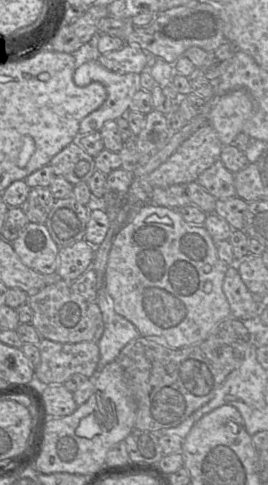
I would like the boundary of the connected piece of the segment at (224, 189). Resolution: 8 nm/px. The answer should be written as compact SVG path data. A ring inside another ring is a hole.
M217 160L203 171L197 177L196 182L217 200L236 196L234 174L225 167L221 160Z

